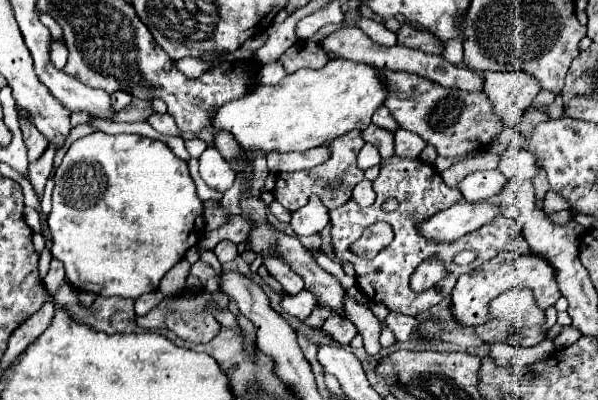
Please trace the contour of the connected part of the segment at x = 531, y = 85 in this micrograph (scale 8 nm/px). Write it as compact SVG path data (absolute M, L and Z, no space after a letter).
M485 72L485 88L487 98L493 104L497 118L505 128L515 128L523 110L533 102L539 94L539 84L529 74L519 72Z

